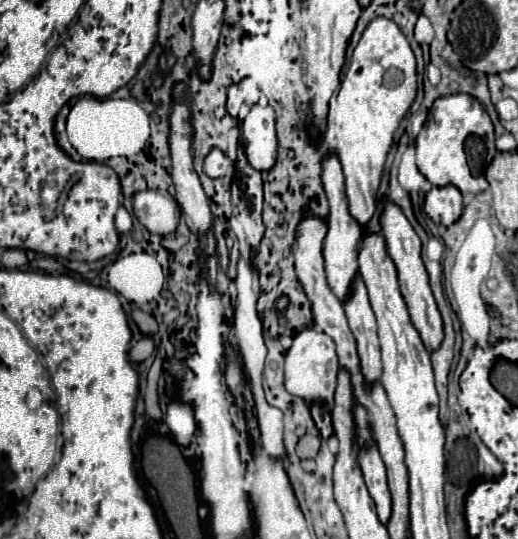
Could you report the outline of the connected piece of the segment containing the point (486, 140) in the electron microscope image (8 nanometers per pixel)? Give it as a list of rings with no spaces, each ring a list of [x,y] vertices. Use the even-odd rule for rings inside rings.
[[[468,93],[438,97],[428,113],[422,131],[416,137],[416,165],[420,173],[432,185],[454,185],[462,193],[480,193],[488,187],[484,169],[494,159],[494,153],[494,125],[480,101]],[[468,141],[474,141],[474,147],[478,151],[478,159],[474,163],[468,161]]]

